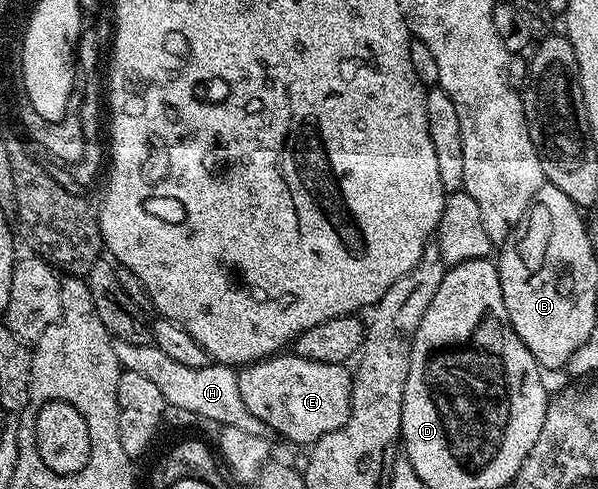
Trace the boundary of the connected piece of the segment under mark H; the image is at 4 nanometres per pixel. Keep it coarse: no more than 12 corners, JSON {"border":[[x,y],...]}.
{"border":[[115,342],[168,407],[266,435],[241,400],[236,371],[188,368],[154,344]]}

